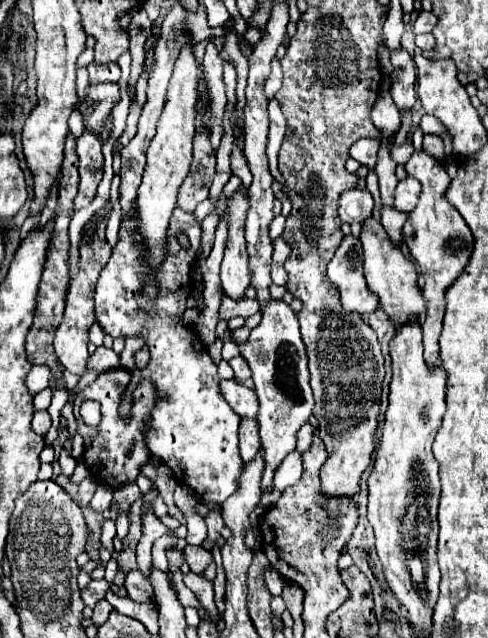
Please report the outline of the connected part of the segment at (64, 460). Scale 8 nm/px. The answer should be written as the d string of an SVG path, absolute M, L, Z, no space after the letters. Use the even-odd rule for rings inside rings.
M62 450L62 452L58 454L58 464L60 464L60 470L62 470L62 474L64 474L64 476L70 476L70 474L74 472L76 460L72 458L72 454L70 454L70 452Z

